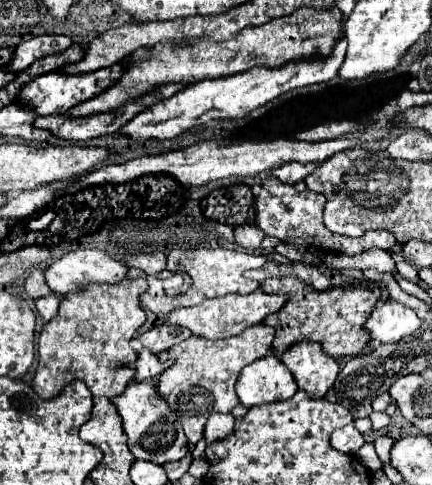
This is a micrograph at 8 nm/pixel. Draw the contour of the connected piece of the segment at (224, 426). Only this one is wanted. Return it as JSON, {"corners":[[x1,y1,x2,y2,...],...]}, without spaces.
{"corners":[[213,412,211,418,205,424,205,438,207,438,207,442,219,440,219,438,225,438,227,434,231,434,233,422,235,422,235,418,231,414]]}

